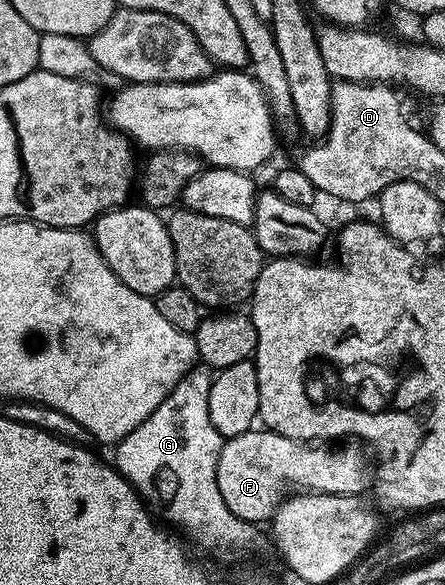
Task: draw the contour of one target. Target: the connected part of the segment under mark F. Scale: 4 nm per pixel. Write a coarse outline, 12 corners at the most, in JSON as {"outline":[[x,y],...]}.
{"outline":[[265,429],[225,440],[224,505],[269,524],[288,492],[325,488],[330,459]]}

